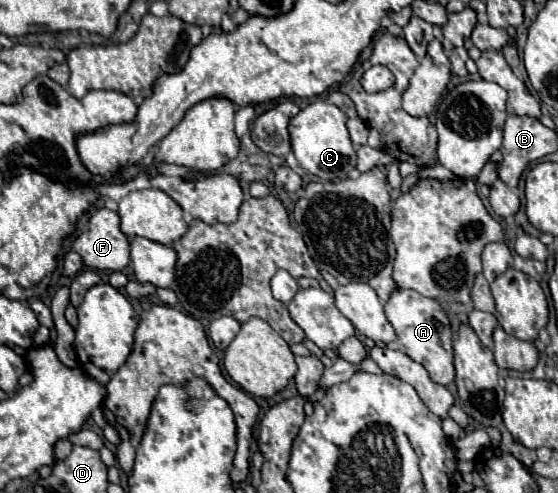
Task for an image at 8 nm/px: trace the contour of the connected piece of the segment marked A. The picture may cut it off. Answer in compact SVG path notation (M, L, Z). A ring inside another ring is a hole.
M399 289L385 303L385 315L391 321L399 341L405 345L405 353L427 369L431 381L439 385L449 385L455 379L453 329L451 329L449 317L443 311L443 307L435 299L423 297L417 291Z

